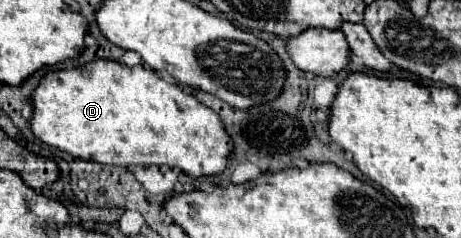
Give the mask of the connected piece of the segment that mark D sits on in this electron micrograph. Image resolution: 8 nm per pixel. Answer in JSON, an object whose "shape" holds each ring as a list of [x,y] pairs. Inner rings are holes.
{"shape":[[[99,58],[99,60],[93,60],[93,62],[85,64],[83,68],[77,66],[77,68],[53,70],[53,72],[47,72],[47,74],[39,80],[39,84],[37,84],[35,92],[33,92],[31,102],[33,102],[33,114],[31,114],[29,126],[31,126],[33,134],[35,134],[41,142],[45,142],[45,144],[49,144],[49,146],[55,146],[55,148],[59,148],[59,150],[63,150],[63,152],[69,152],[69,154],[75,156],[75,158],[83,158],[83,160],[91,160],[91,162],[99,162],[99,164],[125,166],[125,168],[127,168],[127,166],[137,166],[137,164],[139,164],[139,166],[151,166],[151,164],[161,166],[161,164],[165,164],[165,166],[171,166],[171,168],[179,168],[181,172],[185,172],[185,174],[191,176],[191,178],[221,174],[221,172],[225,170],[225,166],[227,166],[227,156],[229,156],[229,152],[231,152],[231,138],[227,138],[227,132],[225,132],[223,124],[219,122],[219,116],[217,116],[211,108],[207,108],[207,106],[203,106],[201,102],[197,102],[191,94],[183,92],[177,84],[171,84],[171,82],[163,80],[161,76],[157,76],[157,74],[155,74],[151,68],[147,68],[147,66],[125,66],[125,64],[115,62],[115,60]]]}

